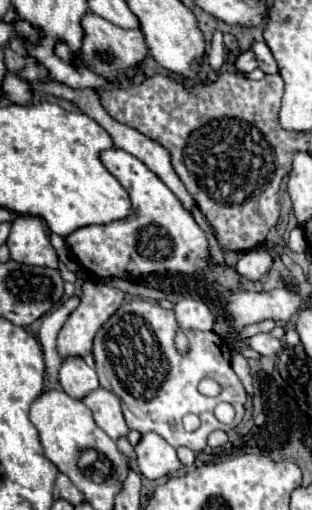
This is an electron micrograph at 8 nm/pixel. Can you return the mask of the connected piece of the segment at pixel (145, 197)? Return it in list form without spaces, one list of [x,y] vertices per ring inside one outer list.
[[[116,146],[102,150],[100,160],[128,192],[132,212],[126,218],[108,224],[82,226],[68,234],[64,240],[72,256],[100,278],[136,280],[150,272],[194,274],[204,268],[208,260],[208,240],[194,222],[192,214],[182,208],[180,200],[168,190],[168,186],[152,170],[148,170],[144,162]]]

